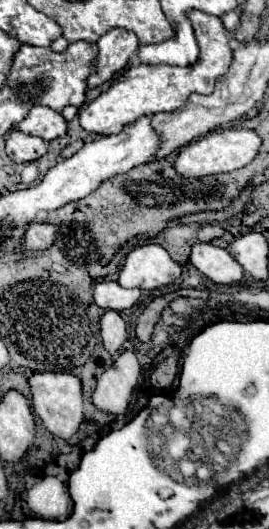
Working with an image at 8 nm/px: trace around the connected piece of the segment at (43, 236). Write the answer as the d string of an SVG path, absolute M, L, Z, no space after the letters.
M31 223L25 231L25 237L21 239L21 245L25 247L25 255L49 249L55 243L57 233L59 233L59 225L55 223Z

